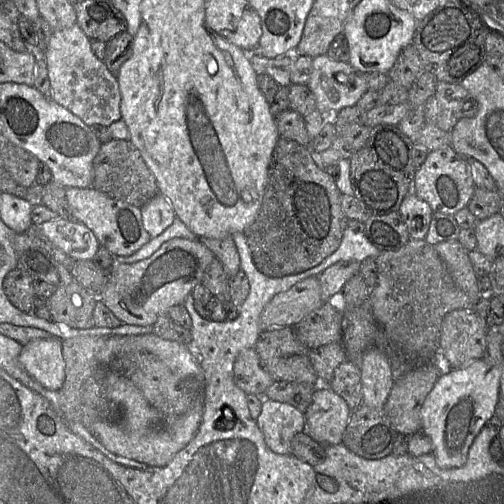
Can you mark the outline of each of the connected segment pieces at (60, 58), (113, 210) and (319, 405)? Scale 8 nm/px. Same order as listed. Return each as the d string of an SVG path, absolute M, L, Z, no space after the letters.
M77 23L69 28L54 30L42 57L47 64L51 84L51 99L57 104L69 110L89 127L94 124L108 127L113 122L121 119L121 93L117 77L108 70L103 60L98 59L92 52L90 39Z
M68 187L66 199L72 219L88 227L100 246L105 247L114 256L130 256L152 239L142 224L141 208L111 198L93 187Z
M319 384L304 413L306 432L322 445L342 443L352 410L328 384Z

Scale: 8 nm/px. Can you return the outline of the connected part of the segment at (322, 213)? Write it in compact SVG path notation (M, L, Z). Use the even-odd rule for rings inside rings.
M280 137L268 168L268 181L260 210L254 222L242 232L249 247L254 270L273 278L295 275L319 265L334 253L348 227L348 218L341 207L341 196L336 181L314 163L310 147Z

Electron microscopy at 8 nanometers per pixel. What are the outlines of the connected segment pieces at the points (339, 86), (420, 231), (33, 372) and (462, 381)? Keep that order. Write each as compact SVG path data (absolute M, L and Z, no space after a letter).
M326 54L314 57L307 86L315 96L317 110L326 116L331 116L345 107L356 105L368 90L366 74L368 73L355 69L348 62L335 61Z
M410 193L402 201L399 212L407 224L410 238L425 239L433 215L430 205L415 193Z
M56 337L35 339L25 344L19 362L27 373L49 390L59 390L65 379L62 340Z
M483 358L457 369L443 369L420 409L421 429L431 439L440 467L455 468L466 462L475 437L495 414L501 374L502 365L490 365Z

